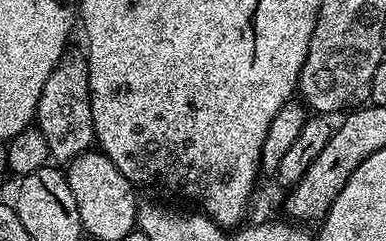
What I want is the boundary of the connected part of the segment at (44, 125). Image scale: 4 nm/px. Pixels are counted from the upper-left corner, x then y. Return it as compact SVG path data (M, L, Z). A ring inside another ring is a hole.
M64 52L63 58L45 81L45 88L41 91L41 99L35 112L37 127L41 135L45 135L45 143L49 143L51 161L55 163L70 163L96 144L87 58L82 52L71 52Z

